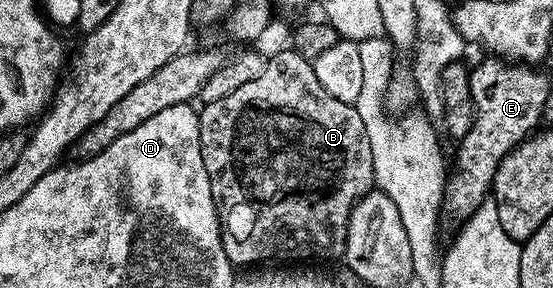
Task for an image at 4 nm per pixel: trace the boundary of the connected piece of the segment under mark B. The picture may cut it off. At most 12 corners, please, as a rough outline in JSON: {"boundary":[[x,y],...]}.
{"boundary":[[280,52],[204,104],[234,266],[339,257],[374,188],[355,104]]}

